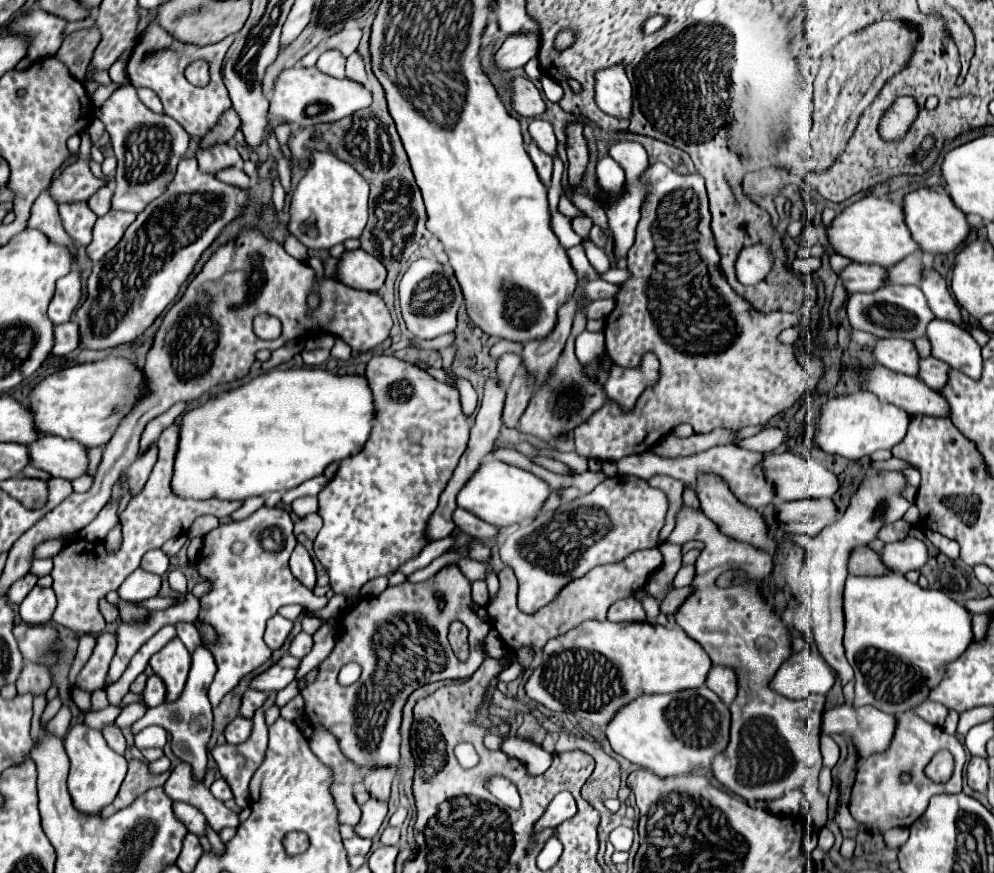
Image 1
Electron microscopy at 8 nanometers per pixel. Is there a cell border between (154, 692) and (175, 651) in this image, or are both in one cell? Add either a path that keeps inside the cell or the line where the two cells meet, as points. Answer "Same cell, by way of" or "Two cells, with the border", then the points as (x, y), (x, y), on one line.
Two cells, with the border (155, 675), (161, 678), (161, 683), (164, 683), (164, 686), (166, 687), (166, 699), (164, 702)

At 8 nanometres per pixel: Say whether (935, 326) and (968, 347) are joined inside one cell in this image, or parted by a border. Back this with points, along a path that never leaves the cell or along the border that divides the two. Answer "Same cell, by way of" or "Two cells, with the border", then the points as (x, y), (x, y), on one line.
Same cell, by way of (950, 344)

